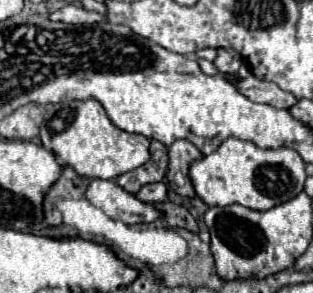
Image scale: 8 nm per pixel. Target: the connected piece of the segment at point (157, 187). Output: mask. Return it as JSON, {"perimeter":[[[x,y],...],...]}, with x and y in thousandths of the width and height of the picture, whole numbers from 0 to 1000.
{"perimeter":[[[498,621],[498,628],[479,628],[479,635],[460,635],[441,662],[435,662],[454,689],[473,689],[473,696],[511,696],[511,689],[537,689],[537,642],[530,628],[518,621]]]}

